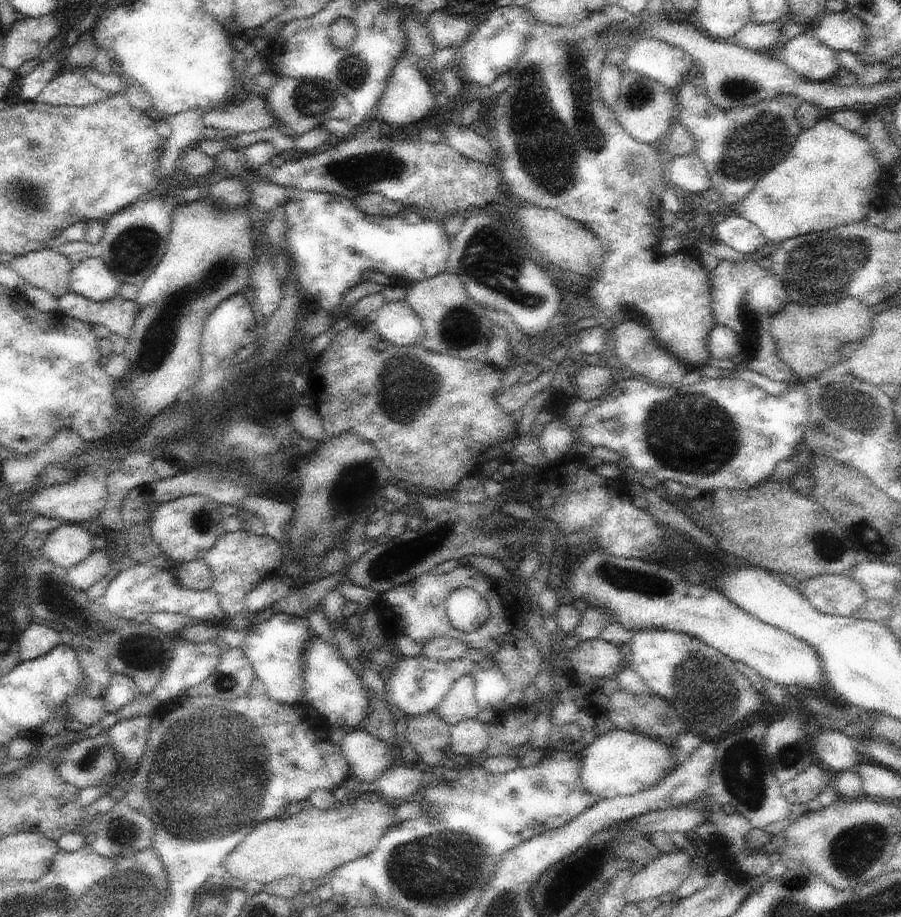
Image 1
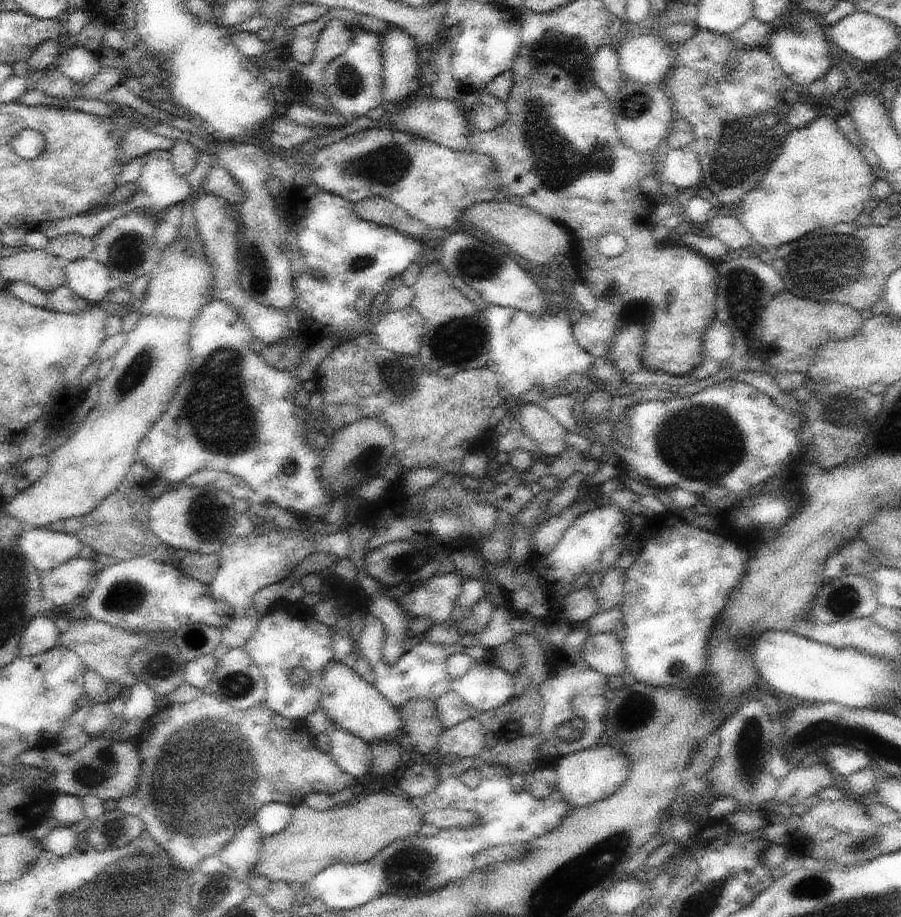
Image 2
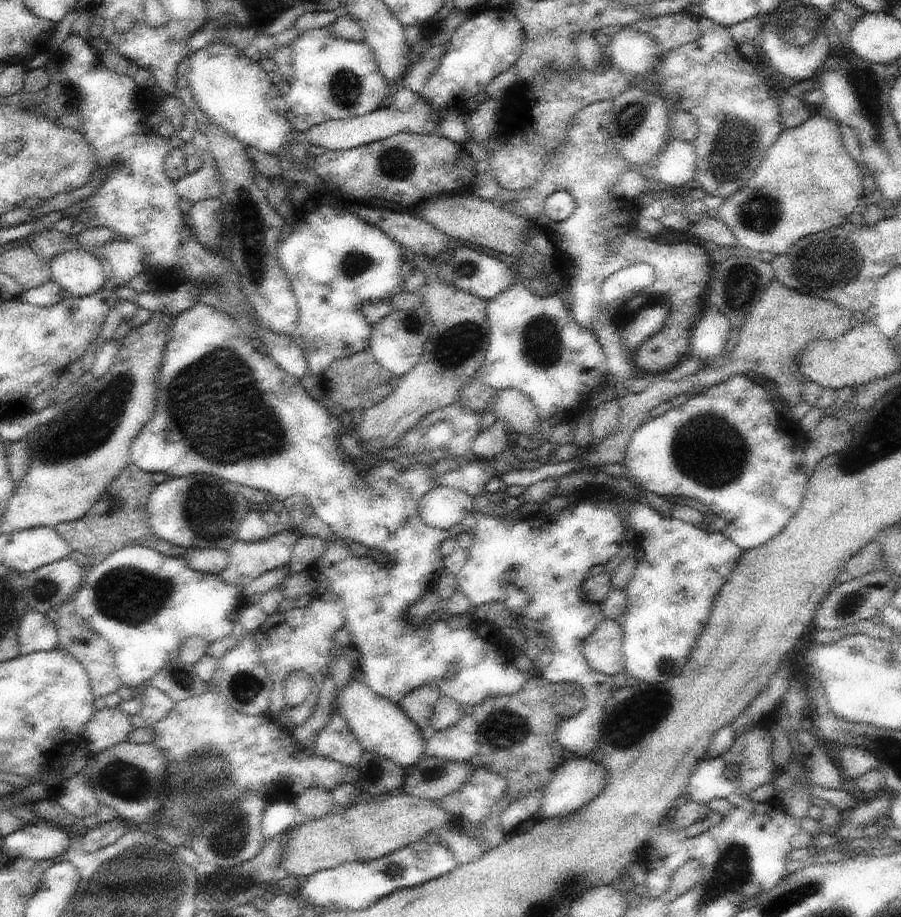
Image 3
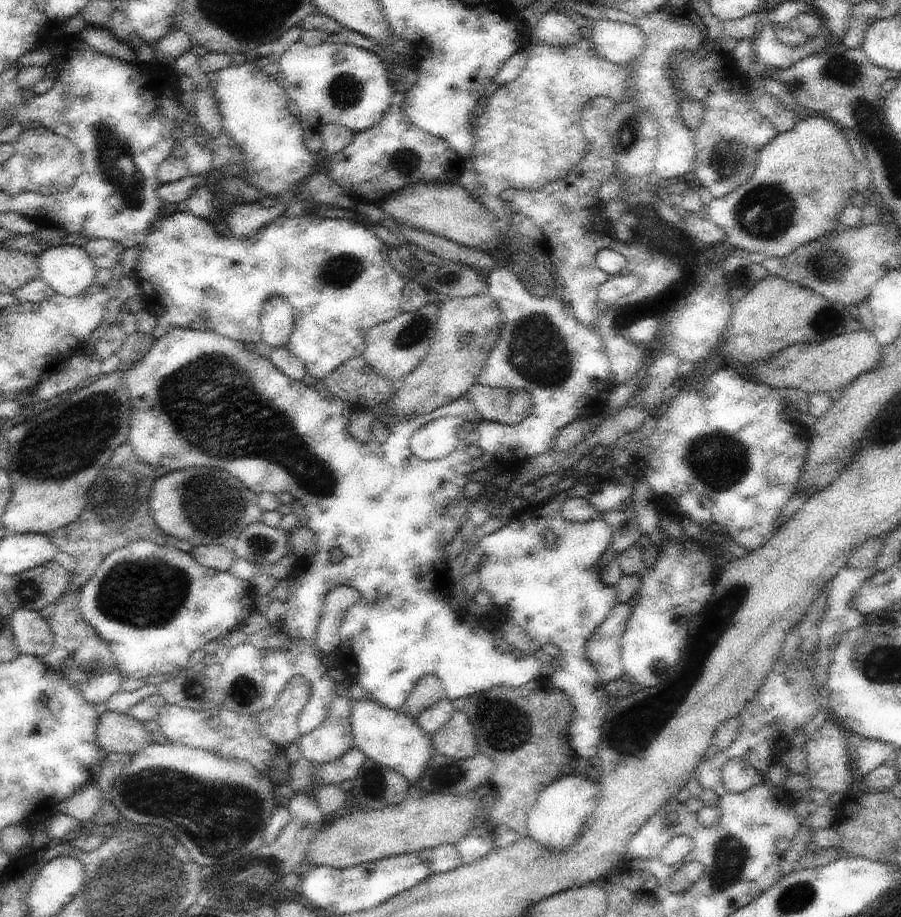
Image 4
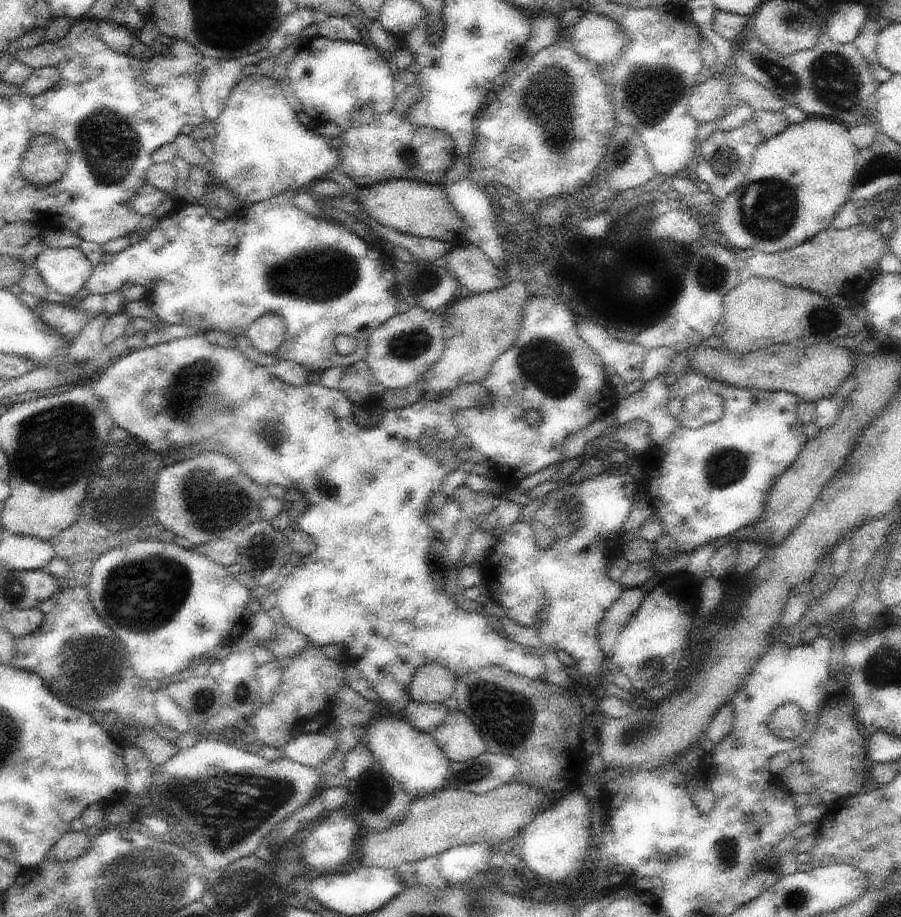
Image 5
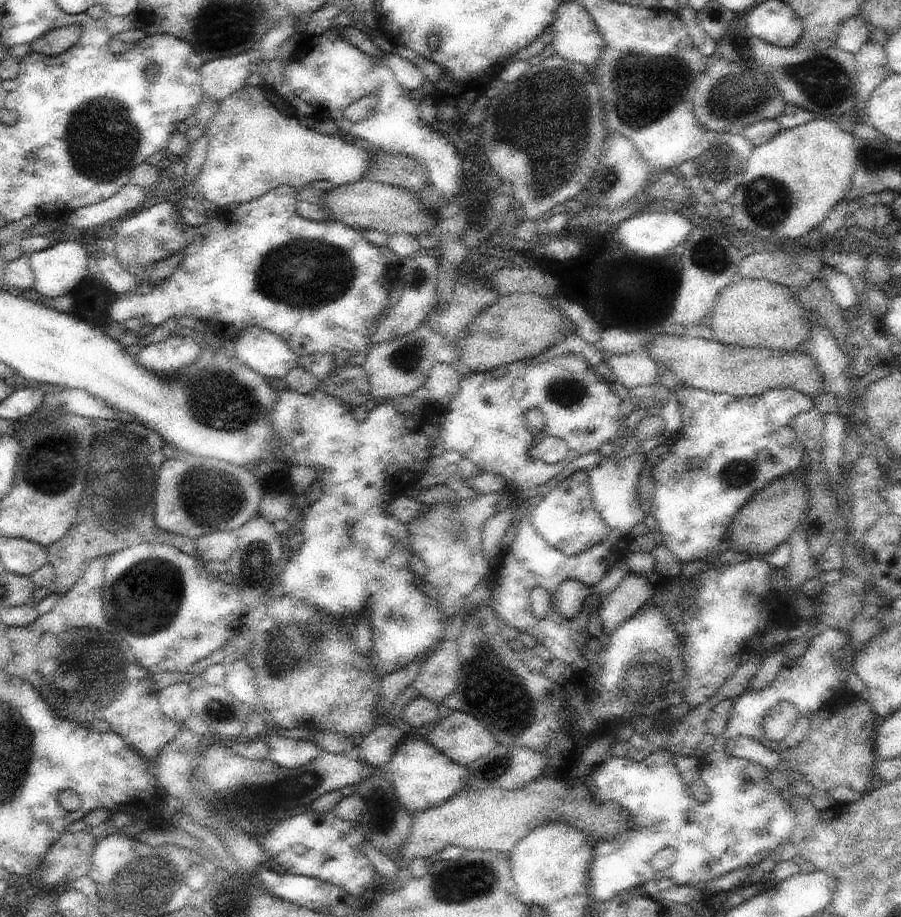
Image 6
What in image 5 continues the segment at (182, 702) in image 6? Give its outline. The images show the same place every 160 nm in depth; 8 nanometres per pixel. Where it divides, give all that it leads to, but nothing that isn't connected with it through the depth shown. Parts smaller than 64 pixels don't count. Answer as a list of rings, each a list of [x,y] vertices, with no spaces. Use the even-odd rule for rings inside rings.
[[[163,684],[160,687],[160,690],[156,691],[155,709],[156,709],[158,718],[159,718],[159,722],[161,724],[163,724],[164,726],[168,726],[168,728],[172,728],[172,729],[176,730],[176,732],[179,732],[180,734],[184,734],[185,732],[188,732],[188,730],[190,730],[192,728],[192,729],[197,730],[196,733],[198,733],[204,737],[210,736],[210,733],[205,732],[205,731],[200,732],[200,730],[194,728],[193,724],[191,723],[189,714],[181,706],[178,706],[178,704],[176,704],[176,702],[174,702],[174,700],[172,700],[172,698],[170,698],[170,696],[168,696],[166,684]]]

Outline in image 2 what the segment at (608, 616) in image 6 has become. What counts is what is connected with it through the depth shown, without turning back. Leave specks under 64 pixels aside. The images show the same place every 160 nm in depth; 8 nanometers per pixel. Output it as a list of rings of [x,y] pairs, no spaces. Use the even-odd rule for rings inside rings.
[[[614,633],[588,635],[582,645],[581,655],[592,670],[607,677],[622,677],[627,669],[622,639]]]

